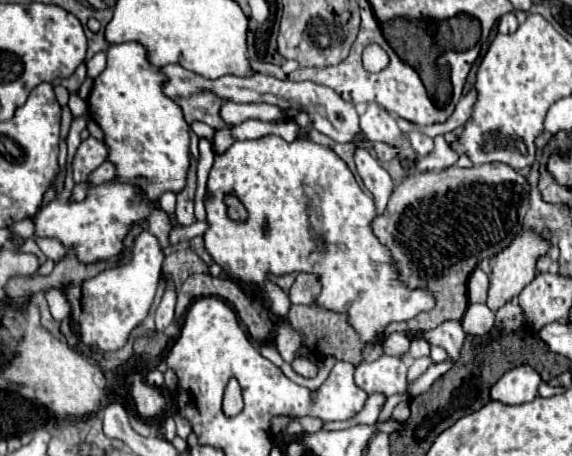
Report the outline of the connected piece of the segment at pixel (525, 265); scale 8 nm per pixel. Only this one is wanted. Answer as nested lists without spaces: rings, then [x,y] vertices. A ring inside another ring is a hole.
[[[524,230],[506,250],[502,250],[492,266],[492,274],[490,274],[490,292],[488,292],[488,302],[486,306],[496,312],[500,306],[504,306],[510,300],[516,300],[518,294],[536,278],[536,262],[540,256],[548,254],[550,250],[550,240],[544,238],[542,234],[534,232],[534,230]]]

